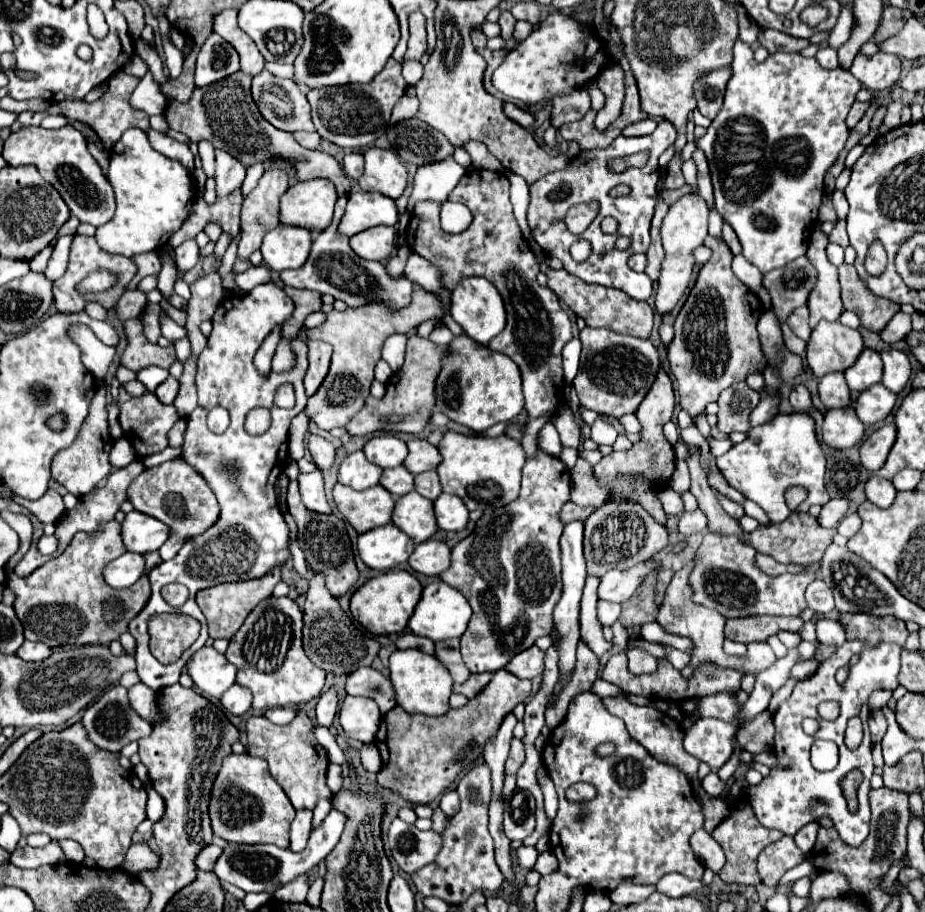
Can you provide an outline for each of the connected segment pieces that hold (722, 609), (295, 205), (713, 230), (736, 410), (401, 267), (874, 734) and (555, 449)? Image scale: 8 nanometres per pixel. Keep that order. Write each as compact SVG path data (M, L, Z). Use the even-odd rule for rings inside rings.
M705 535L701 547L695 553L695 567L689 575L689 587L693 589L693 603L719 611L723 617L749 617L749 615L799 615L805 603L805 589L817 579L819 565L807 567L805 573L771 577L763 573L755 563L755 551L743 545L737 537Z
M329 179L299 181L281 197L281 223L323 231L331 225L335 201L337 193Z
M711 209L711 211L709 211L709 235L721 237L721 225L723 225L721 215L719 215L715 209Z
M733 383L719 395L719 423L717 429L725 435L733 431L747 433L751 429L749 413L759 403L759 393L749 389L745 383Z
M407 245L399 247L397 253L385 263L385 269L391 277L401 277L401 273L405 271L405 263L407 263L407 257L411 255L411 249Z
M873 711L869 717L869 729L871 729L871 739L873 743L879 743L887 731L887 719L881 711Z
M547 423L541 431L539 431L539 447L553 455L553 457L561 457L561 451L563 451L563 445L559 441L559 433L557 429L553 427L553 423Z

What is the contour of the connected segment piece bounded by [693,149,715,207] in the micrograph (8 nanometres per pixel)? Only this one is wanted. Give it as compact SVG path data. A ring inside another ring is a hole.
M701 149L693 151L693 161L697 163L697 193L707 201L709 207L713 207L715 199L713 199L713 187L711 187L711 177L709 177L709 165Z

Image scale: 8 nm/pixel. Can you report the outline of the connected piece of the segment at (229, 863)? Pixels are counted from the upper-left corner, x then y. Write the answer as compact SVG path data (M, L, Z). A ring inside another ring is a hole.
M331 809L321 825L317 825L311 831L309 845L301 853L293 853L291 849L279 849L275 845L237 845L229 843L219 859L213 865L213 873L219 877L219 881L227 881L247 893L275 893L279 887L289 883L293 877L317 867L325 855L337 845L337 839L341 837L341 831L345 827L345 815L341 815L337 809Z

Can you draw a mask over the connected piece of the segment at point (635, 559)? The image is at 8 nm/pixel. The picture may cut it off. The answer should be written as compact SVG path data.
M609 501L585 521L585 559L589 575L605 575L609 569L627 569L655 557L669 545L669 531L657 523L639 503Z

